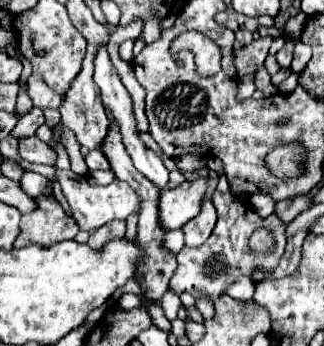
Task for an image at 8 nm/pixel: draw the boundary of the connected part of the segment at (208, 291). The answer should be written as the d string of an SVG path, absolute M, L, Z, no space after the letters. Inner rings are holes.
M214 190L214 194L212 194L212 202L214 202L214 208L216 208L216 212L218 212L218 222L216 222L214 232L210 234L210 238L208 238L200 248L188 248L188 246L184 246L184 248L178 252L178 256L176 256L176 260L178 260L178 268L176 268L174 276L172 276L172 290L174 290L176 294L190 292L194 298L210 298L210 300L216 300L216 298L218 298L218 296L220 296L220 294L222 294L222 292L224 292L224 290L226 290L226 288L228 288L240 274L250 276L252 268L262 267L266 269L265 266L263 266L263 262L276 262L270 266L270 268L275 268L278 266L278 262L285 252L286 224L282 224L274 214L268 216L266 220L262 220L262 218L250 208L250 204L248 204L246 200L242 200L240 196L234 196L232 192L218 192L218 190ZM256 228L270 228L272 236L277 240L273 252L266 252L266 254L263 254L254 252L254 250L250 248L248 240L250 240L250 236L252 236L252 232L254 232Z

